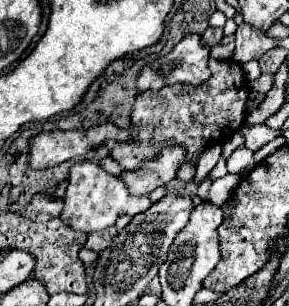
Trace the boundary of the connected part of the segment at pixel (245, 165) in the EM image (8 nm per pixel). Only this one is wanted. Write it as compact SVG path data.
M240 145L228 159L226 159L226 165L228 165L228 171L230 173L240 173L240 171L251 171L257 163L254 162L253 151Z

